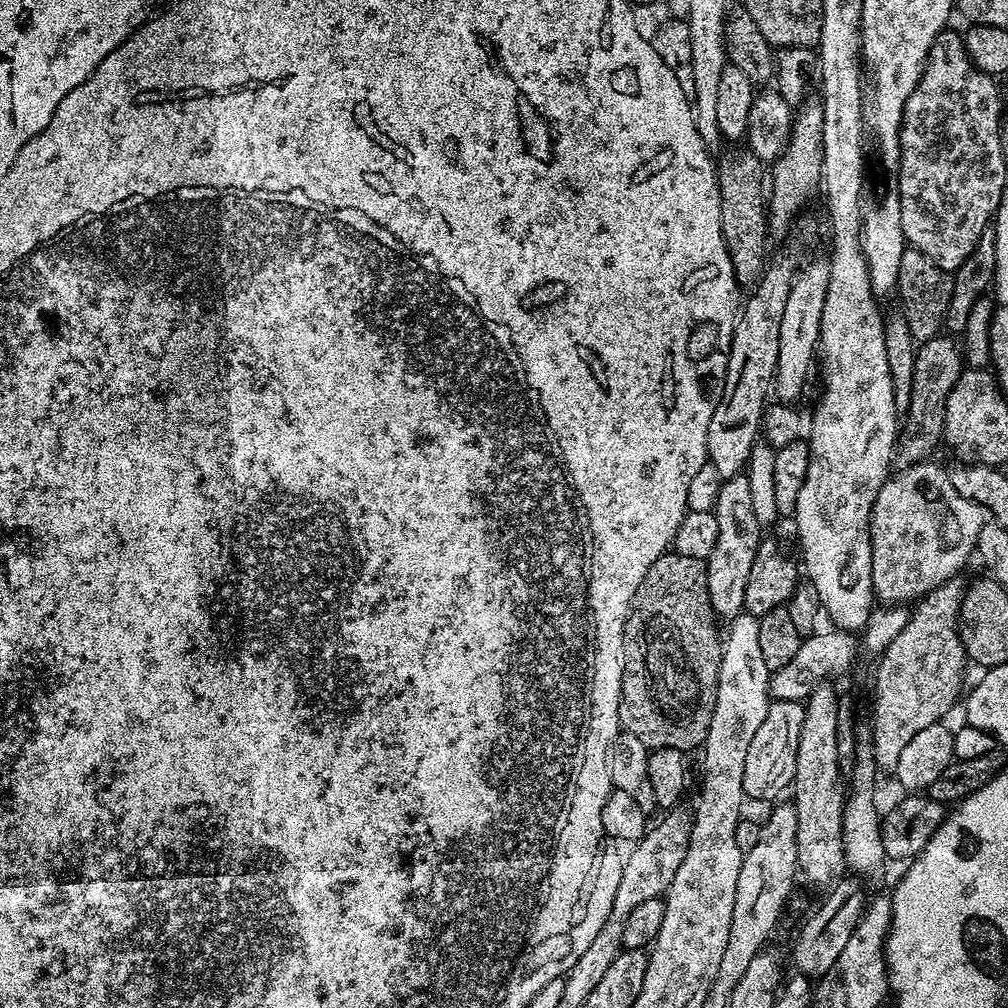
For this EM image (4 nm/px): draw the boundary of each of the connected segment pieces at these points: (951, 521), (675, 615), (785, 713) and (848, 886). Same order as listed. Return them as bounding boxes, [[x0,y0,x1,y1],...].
[[870,462,986,606],[620,550,722,754],[743,700,804,800],[792,876,866,978]]

